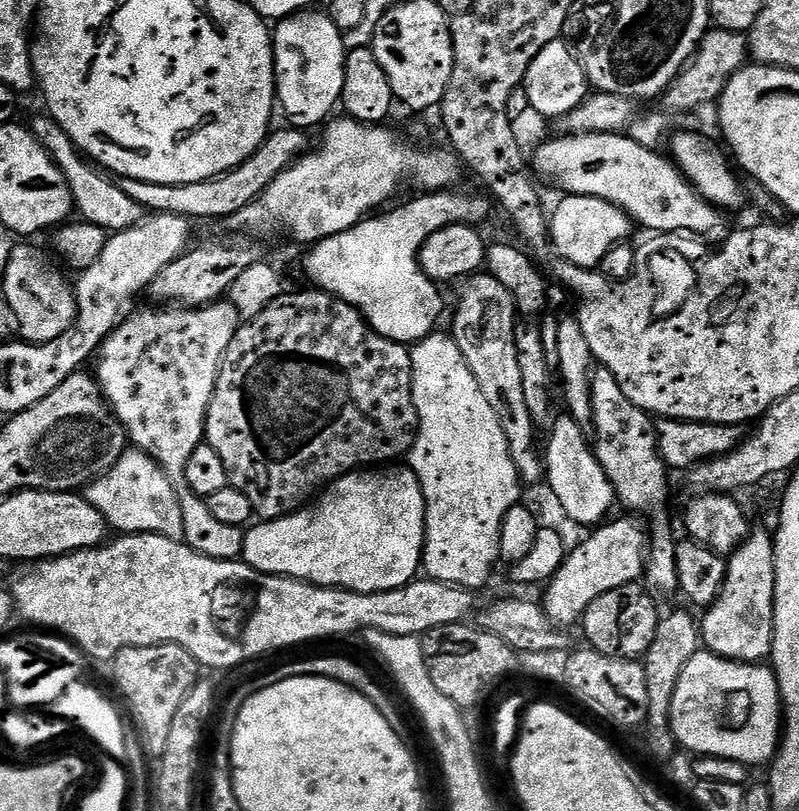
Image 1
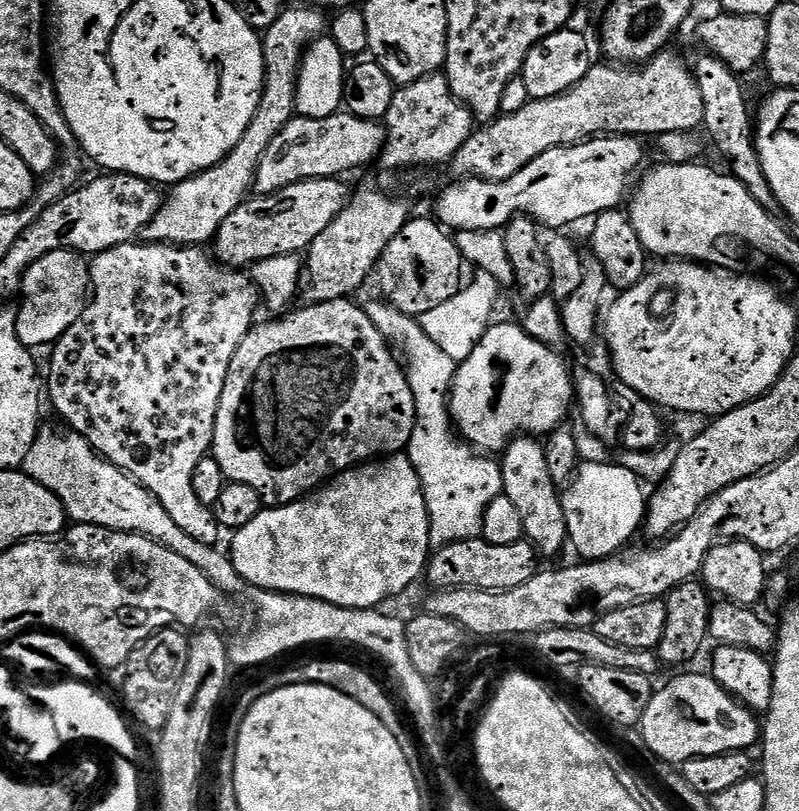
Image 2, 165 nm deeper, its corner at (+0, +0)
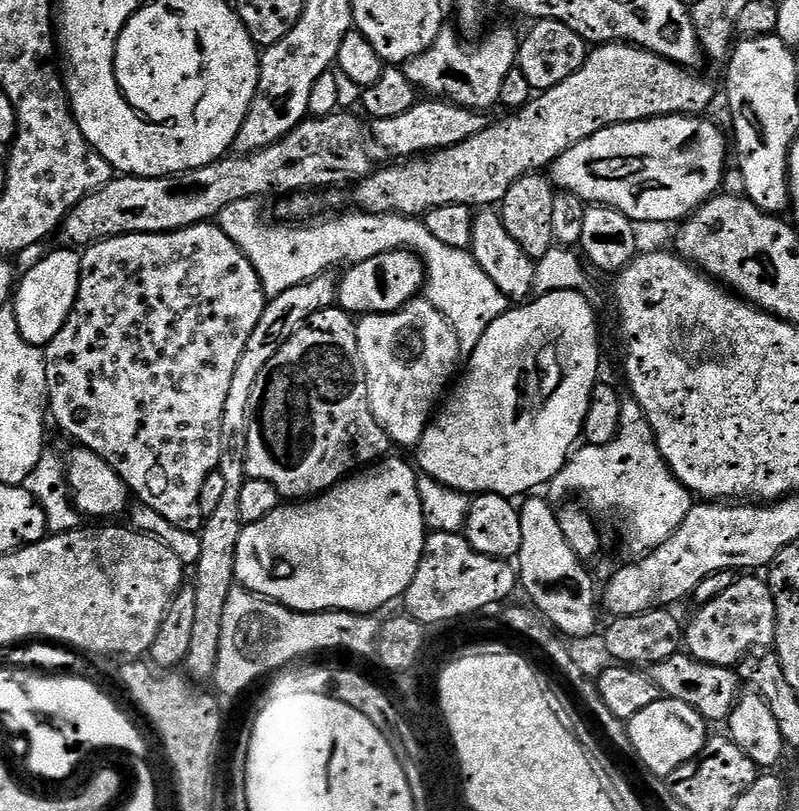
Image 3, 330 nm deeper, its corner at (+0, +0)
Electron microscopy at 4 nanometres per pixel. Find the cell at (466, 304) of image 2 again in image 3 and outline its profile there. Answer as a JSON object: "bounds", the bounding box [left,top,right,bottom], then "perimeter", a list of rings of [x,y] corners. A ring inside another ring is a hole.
{"bounds":[218,199,510,354],"perimeter":[[[259,199],[230,202],[230,206],[220,211],[218,223],[226,238],[230,238],[230,242],[234,242],[234,246],[250,258],[254,270],[258,270],[265,297],[277,296],[302,282],[323,276],[335,264],[351,266],[378,254],[404,248],[416,253],[424,264],[426,299],[444,315],[450,326],[454,326],[461,353],[471,354],[478,342],[482,342],[482,334],[486,334],[492,323],[510,307],[508,296],[502,294],[494,282],[490,282],[486,270],[478,266],[471,251],[438,242],[438,238],[426,230],[423,219],[400,216],[397,212],[351,210],[329,220],[320,220],[317,224],[271,224],[264,217],[260,204]]]}

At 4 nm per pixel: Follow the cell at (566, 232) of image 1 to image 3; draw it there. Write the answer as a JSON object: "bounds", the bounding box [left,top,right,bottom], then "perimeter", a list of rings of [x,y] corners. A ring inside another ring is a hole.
{"bounds":[550,115,730,225],"perimeter":[[[703,115],[691,116],[656,116],[652,120],[639,120],[629,124],[611,124],[606,130],[598,130],[590,138],[578,142],[566,154],[562,154],[550,165],[550,179],[557,189],[573,192],[578,198],[588,206],[603,206],[606,208],[616,208],[622,214],[626,214],[637,225],[643,224],[668,224],[671,220],[675,222],[683,221],[692,215],[701,204],[711,200],[713,196],[721,191],[720,183],[724,180],[724,163],[730,160],[730,140],[720,133],[720,128],[716,124],[711,124]]]}

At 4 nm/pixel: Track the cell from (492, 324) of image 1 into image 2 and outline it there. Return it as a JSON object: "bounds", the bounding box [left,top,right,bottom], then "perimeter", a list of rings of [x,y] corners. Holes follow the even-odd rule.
{"bounds":[500,434,569,557],"perimeter":[[[527,434],[516,437],[504,450],[500,460],[503,495],[518,506],[522,514],[525,537],[536,547],[541,557],[556,556],[569,543],[566,514],[561,489],[554,486],[550,478],[550,465],[546,460],[546,447],[537,437]]]}

